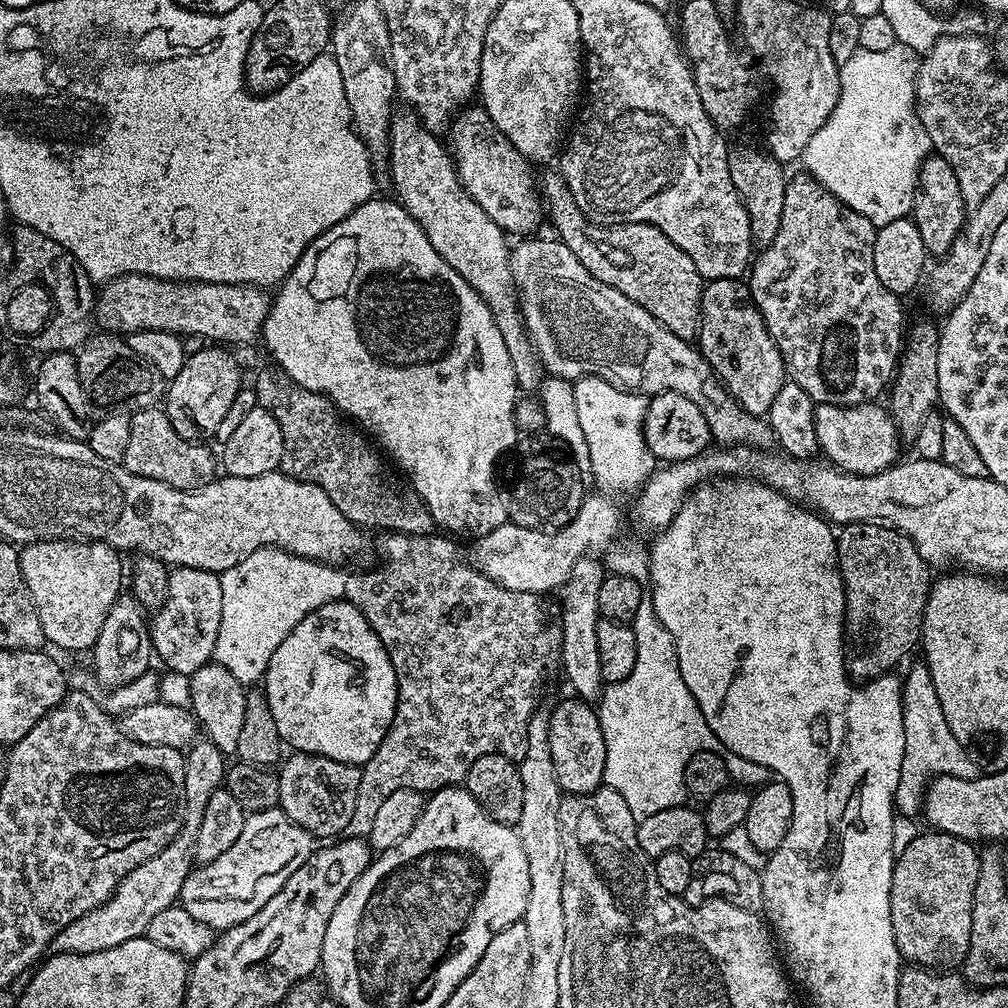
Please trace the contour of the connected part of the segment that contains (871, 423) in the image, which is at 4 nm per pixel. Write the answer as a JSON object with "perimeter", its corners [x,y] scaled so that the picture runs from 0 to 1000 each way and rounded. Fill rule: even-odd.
{"perimeter":[[[876,400],[848,401],[842,405],[812,401],[808,407],[808,427],[816,455],[835,468],[852,472],[871,470],[894,455],[895,438],[884,408]]]}

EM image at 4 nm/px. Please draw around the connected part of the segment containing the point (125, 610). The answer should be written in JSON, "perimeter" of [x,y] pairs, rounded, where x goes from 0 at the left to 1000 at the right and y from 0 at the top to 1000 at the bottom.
{"perimeter":[[[120,590],[113,601],[109,601],[109,609],[105,609],[105,617],[101,617],[101,629],[97,629],[97,637],[89,644],[90,651],[90,666],[104,684],[125,681],[125,677],[133,677],[133,673],[148,666],[150,659],[147,658],[153,655],[149,619],[143,603],[132,590]]]}

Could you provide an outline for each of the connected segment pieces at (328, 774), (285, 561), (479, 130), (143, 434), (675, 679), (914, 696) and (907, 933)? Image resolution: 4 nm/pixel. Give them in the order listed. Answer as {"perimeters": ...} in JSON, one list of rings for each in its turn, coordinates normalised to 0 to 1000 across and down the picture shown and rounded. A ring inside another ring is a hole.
{"perimeters":[[[[294,746],[290,748],[290,751],[283,753],[281,757],[277,759],[276,769],[278,772],[278,803],[287,810],[290,814],[296,819],[300,819],[306,825],[309,825],[311,830],[317,831],[317,829],[325,829],[321,831],[333,831],[338,828],[344,822],[347,815],[347,808],[351,808],[351,792],[355,792],[355,776],[357,775],[357,762],[352,758],[340,758],[339,756],[331,756],[327,752],[322,750],[309,750],[306,746]]],[[[257,544],[255,548],[248,550],[247,554],[252,554],[252,563],[268,563],[268,629],[238,629],[238,627],[258,627],[258,625],[262,627],[262,623],[256,623],[258,619],[252,619],[250,613],[246,615],[246,611],[252,611],[252,607],[246,609],[244,587],[236,587],[234,595],[220,597],[220,599],[224,599],[224,603],[220,603],[220,617],[216,621],[216,637],[212,637],[210,646],[213,658],[226,665],[232,673],[236,673],[238,679],[243,681],[250,681],[249,679],[253,675],[254,678],[261,676],[262,666],[268,661],[268,653],[272,653],[272,645],[276,645],[276,641],[280,641],[280,637],[284,637],[284,633],[290,628],[292,621],[296,621],[296,617],[300,617],[300,613],[304,613],[304,609],[332,595],[342,594],[341,586],[345,576],[340,563],[319,560],[316,556],[305,556],[299,552],[282,548],[279,544]]],[[[461,105],[448,117],[446,132],[448,131],[448,143],[446,139],[446,154],[449,163],[452,164],[452,172],[466,196],[490,216],[490,220],[501,231],[520,230],[516,232],[528,232],[532,225],[538,222],[538,199],[534,189],[533,180],[528,179],[529,164],[521,159],[514,149],[490,125],[486,113],[478,105]]],[[[158,404],[146,405],[130,410],[129,438],[121,457],[125,467],[137,470],[141,474],[156,476],[182,488],[192,488],[203,484],[207,478],[215,475],[216,456],[205,444],[205,439],[186,437],[173,427],[166,408]]],[[[640,593],[637,601],[633,601],[633,610],[627,614],[626,620],[629,637],[633,637],[633,653],[629,653],[629,665],[625,665],[625,669],[621,669],[617,677],[602,680],[593,695],[595,719],[601,732],[599,778],[617,788],[621,800],[625,800],[625,808],[629,808],[629,812],[634,815],[645,812],[645,808],[676,801],[684,793],[679,779],[681,756],[685,756],[690,746],[709,744],[716,756],[720,756],[722,769],[731,779],[753,780],[763,777],[768,770],[763,762],[740,756],[740,752],[732,752],[732,748],[720,744],[720,740],[712,736],[708,724],[704,724],[692,696],[688,696],[688,688],[685,688],[685,681],[677,677],[677,665],[673,665],[673,645],[669,641],[669,633],[665,633],[665,625],[661,625],[661,621],[653,617],[646,594]]],[[[910,657],[902,665],[901,672],[896,672],[893,688],[895,716],[899,724],[899,748],[895,748],[895,768],[891,771],[887,802],[897,811],[905,810],[908,806],[910,809],[914,805],[922,774],[929,770],[949,770],[964,774],[973,769],[974,762],[964,755],[961,743],[952,738],[946,728],[942,728],[942,720],[938,720],[938,711],[935,709],[935,700],[931,696],[931,688],[927,686],[920,659]]],[[[917,823],[898,839],[894,849],[892,846],[888,850],[883,879],[883,915],[887,919],[887,935],[902,957],[922,962],[948,962],[955,957],[962,938],[964,896],[971,858],[972,845],[965,834],[928,823]]]]}

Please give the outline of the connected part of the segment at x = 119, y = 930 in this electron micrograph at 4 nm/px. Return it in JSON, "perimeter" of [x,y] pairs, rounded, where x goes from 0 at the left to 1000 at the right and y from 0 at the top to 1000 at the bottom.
{"perimeter":[[[195,733],[190,741],[186,743],[183,767],[183,810],[179,825],[153,851],[146,852],[140,859],[134,860],[104,897],[89,903],[89,907],[69,915],[69,919],[61,923],[52,932],[50,940],[53,945],[93,946],[109,942],[109,938],[121,938],[121,935],[144,928],[150,912],[178,894],[181,879],[194,857],[195,829],[200,819],[204,796],[213,785],[220,782],[224,774],[224,751],[216,744],[216,740],[212,740],[210,734]]]}

